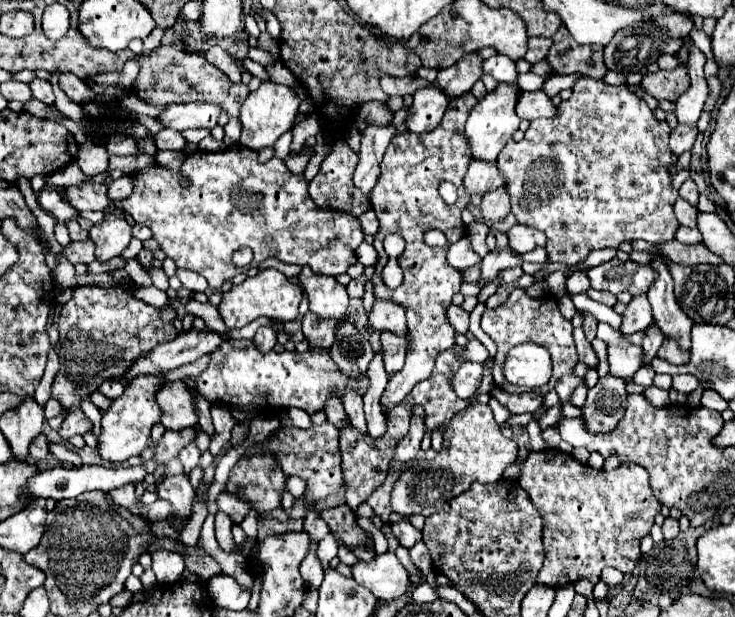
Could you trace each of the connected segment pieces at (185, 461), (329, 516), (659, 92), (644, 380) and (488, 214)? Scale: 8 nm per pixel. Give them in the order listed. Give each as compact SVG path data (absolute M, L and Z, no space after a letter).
M189 444L189 446L185 446L185 448L179 452L179 460L181 460L181 464L183 464L183 474L185 474L185 476L189 476L191 470L197 466L199 456L201 456L201 454L199 454L199 450L197 450L195 444Z
M341 504L341 506L335 506L335 508L323 510L321 512L321 518L329 524L329 528L333 532L339 534L339 538L343 540L345 546L373 550L373 542L369 540L367 532L357 524L357 518L355 518L353 510L347 504Z
M679 66L675 70L659 70L655 73L647 73L643 76L639 88L645 94L651 94L657 100L671 100L677 102L677 98L690 86L689 74L685 66Z
M641 366L639 372L633 376L633 382L635 384L641 384L641 386L651 386L653 384L653 376L655 376L655 370L653 366Z
M499 186L499 190L489 190L481 202L481 214L489 224L505 218L511 212L511 200L507 194L507 186Z

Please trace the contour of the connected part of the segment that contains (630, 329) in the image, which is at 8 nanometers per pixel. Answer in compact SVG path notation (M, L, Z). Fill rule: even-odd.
M639 294L633 296L633 300L629 302L625 314L623 314L623 326L621 332L623 334L633 334L633 332L641 332L651 324L651 304L647 294Z

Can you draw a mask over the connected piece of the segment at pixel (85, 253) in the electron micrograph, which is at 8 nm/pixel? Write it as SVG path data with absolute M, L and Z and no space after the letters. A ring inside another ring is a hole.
M89 238L83 240L83 242L71 242L71 244L63 250L63 254L65 254L73 264L77 264L77 262L89 264L89 262L95 260L95 244L93 244Z

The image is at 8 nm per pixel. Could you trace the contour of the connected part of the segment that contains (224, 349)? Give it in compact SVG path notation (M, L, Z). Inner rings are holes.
M227 340L221 344L221 348L211 354L211 362L209 366L195 378L197 382L197 390L199 394L209 400L211 404L219 403L229 406L249 406L249 404L257 404L259 408L267 410L267 414L271 414L271 408L289 408L289 406L295 406L295 408L301 408L309 414L317 412L317 410L323 410L323 404L331 392L331 388L335 386L337 388L337 394L339 398L343 396L343 390L345 386L355 386L361 394L365 394L367 390L367 378L363 376L359 382L353 382L349 378L345 378L335 362L329 358L329 350L307 350L307 352L281 352L281 354L261 354L255 344L251 340Z

